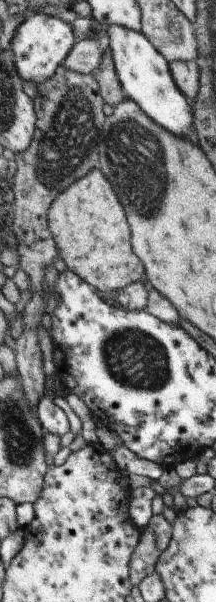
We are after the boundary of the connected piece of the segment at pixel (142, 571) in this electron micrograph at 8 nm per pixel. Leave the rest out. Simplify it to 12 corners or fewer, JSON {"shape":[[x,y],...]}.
{"shape":[[141,529],[129,559],[131,585],[154,571],[159,552],[152,531]]}

